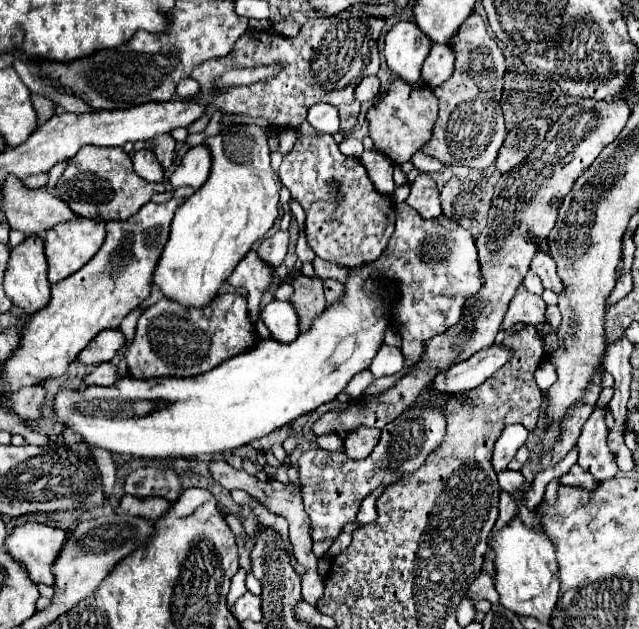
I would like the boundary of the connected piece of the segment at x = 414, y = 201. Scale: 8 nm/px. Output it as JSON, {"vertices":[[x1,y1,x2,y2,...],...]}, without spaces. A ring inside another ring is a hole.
{"vertices":[[418,174,412,180,410,196,406,200,422,218,436,218,442,214,440,200,438,200,438,188,436,182,430,178,430,174]]}

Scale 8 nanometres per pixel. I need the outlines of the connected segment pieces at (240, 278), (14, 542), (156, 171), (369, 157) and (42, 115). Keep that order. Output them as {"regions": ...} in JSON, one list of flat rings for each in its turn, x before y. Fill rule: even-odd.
{"regions":[[[254,250,246,254,246,258,236,266,232,276,228,278,232,286,240,286,248,292,248,312,252,322,256,322,260,314,262,294,272,286,274,280,276,280,276,268,258,262,258,254]],[[38,522,20,524,6,538,6,550,20,562,26,564,26,570,32,580,38,584,54,586,54,574,50,572,58,552,66,544,66,532]],[[142,148,142,150,134,152,132,162,134,162,134,170,136,170,144,180,148,180,148,182,162,182,164,170,160,168,160,164,158,164,152,148]],[[374,148,364,150,360,160,362,160,364,168,368,170,370,180,374,180,378,192,392,194,394,192,394,180,392,180,392,164,390,164,390,160,386,160,386,156,382,156,382,152,374,152]],[[32,96,32,102,34,102,36,114,38,114,38,124,46,122,52,114,56,114,56,106,52,100,48,100,44,96]]]}

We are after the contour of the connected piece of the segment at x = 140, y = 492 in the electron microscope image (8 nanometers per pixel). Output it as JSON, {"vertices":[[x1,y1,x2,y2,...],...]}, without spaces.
{"vertices":[[138,468,126,476,124,492,136,498,160,496,160,498,166,498,168,502,176,502,182,492,182,484,176,472]]}

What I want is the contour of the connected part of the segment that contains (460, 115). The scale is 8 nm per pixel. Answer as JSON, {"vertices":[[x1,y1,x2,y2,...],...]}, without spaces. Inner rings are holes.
{"vertices":[[476,12,466,18,448,46,456,56,454,74,442,86,434,88,434,94,440,100,440,116,432,140,422,146,422,152,444,164,486,168,496,160,506,138,502,110,494,110,494,96,502,94,502,78,506,72,504,54,488,36,486,24]]}

